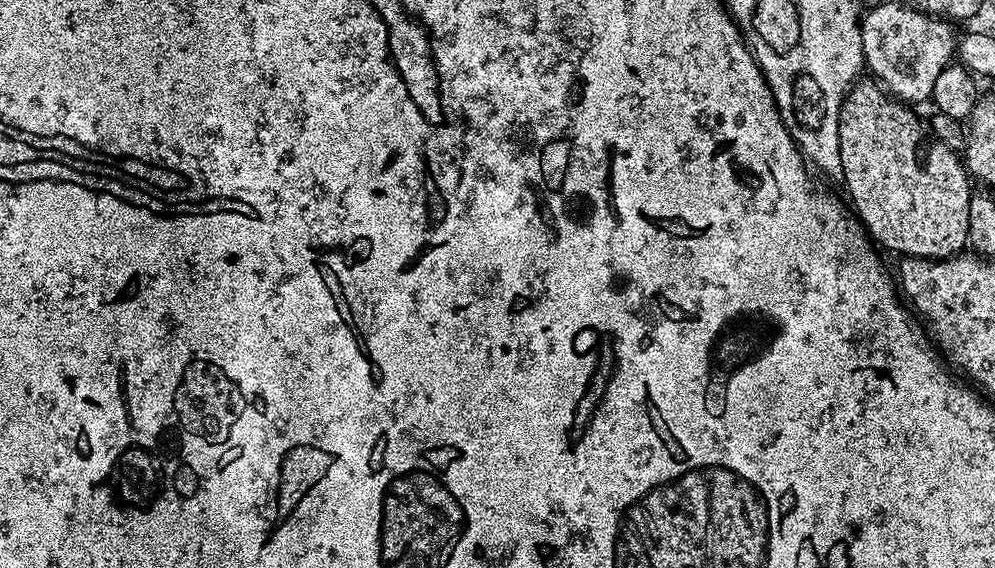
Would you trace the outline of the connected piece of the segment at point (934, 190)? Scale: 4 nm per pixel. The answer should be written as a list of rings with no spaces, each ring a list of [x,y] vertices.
[[[857,79],[848,89],[838,118],[840,176],[848,187],[855,215],[881,249],[901,252],[901,257],[920,256],[931,262],[963,253],[968,243],[970,198],[974,191],[973,185],[968,185],[970,177],[963,159],[957,149],[936,140],[907,103],[893,98],[875,79],[864,79]]]

